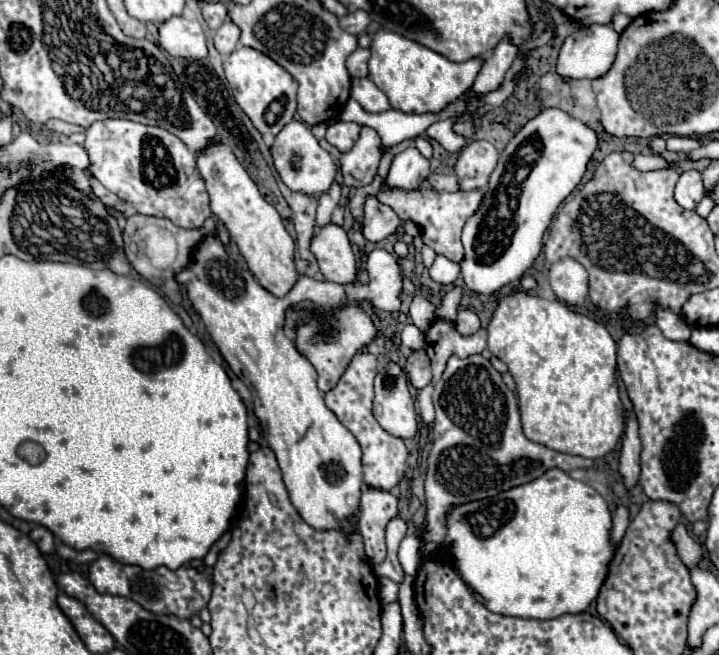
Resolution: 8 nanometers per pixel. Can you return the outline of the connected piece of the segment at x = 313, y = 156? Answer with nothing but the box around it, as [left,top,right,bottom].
[270,121,336,195]

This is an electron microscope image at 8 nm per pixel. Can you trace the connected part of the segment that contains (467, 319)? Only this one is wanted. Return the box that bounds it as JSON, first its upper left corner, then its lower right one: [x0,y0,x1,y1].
[456,309,480,333]

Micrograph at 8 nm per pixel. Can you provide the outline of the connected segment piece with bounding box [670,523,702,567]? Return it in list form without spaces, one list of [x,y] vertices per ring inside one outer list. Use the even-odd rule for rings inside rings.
[[[678,523],[674,527],[674,531],[670,533],[670,539],[672,539],[674,547],[676,547],[678,557],[684,561],[686,567],[692,567],[692,565],[700,563],[700,559],[702,559],[702,547],[700,547],[700,543],[696,543],[690,537],[688,529],[682,523]]]

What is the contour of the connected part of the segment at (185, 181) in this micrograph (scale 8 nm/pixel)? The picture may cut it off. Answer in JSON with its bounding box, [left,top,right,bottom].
[86,119,212,229]

